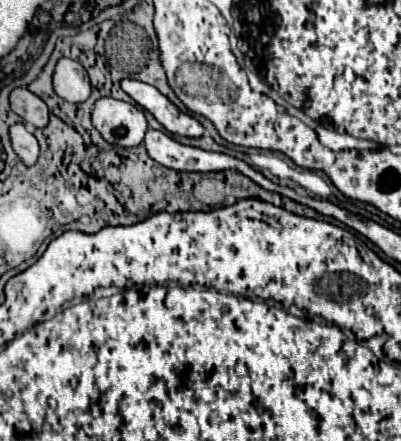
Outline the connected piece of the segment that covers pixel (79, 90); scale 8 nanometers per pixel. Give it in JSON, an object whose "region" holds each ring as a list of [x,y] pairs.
{"region":[[[60,58],[54,72],[54,90],[60,98],[72,104],[82,104],[88,100],[92,86],[86,68],[70,58]]]}

